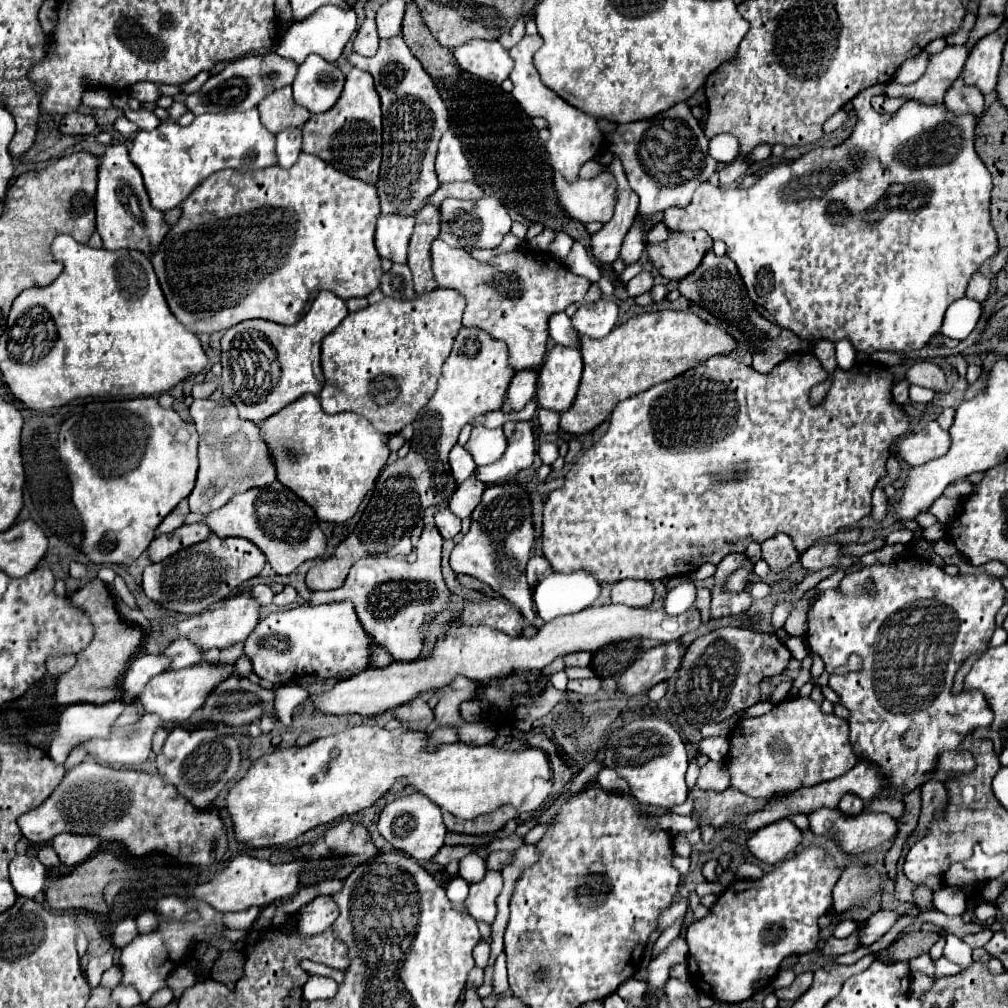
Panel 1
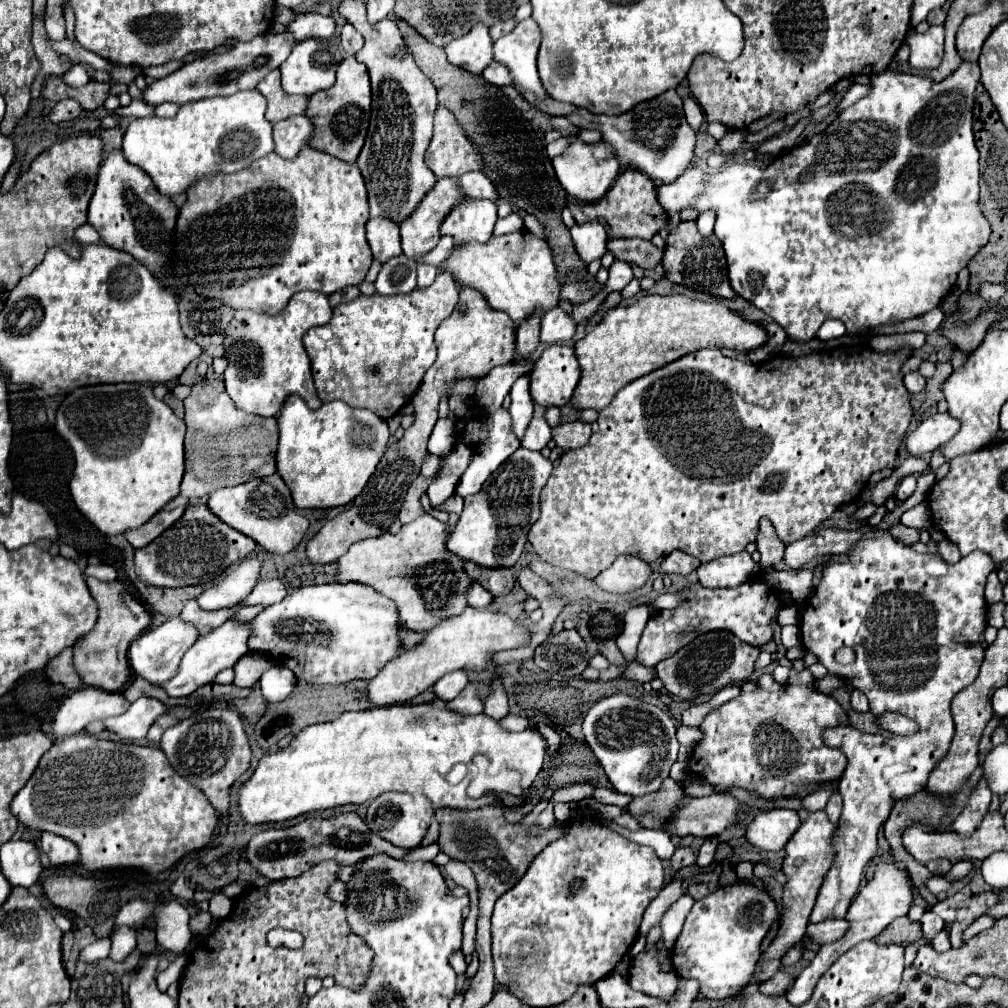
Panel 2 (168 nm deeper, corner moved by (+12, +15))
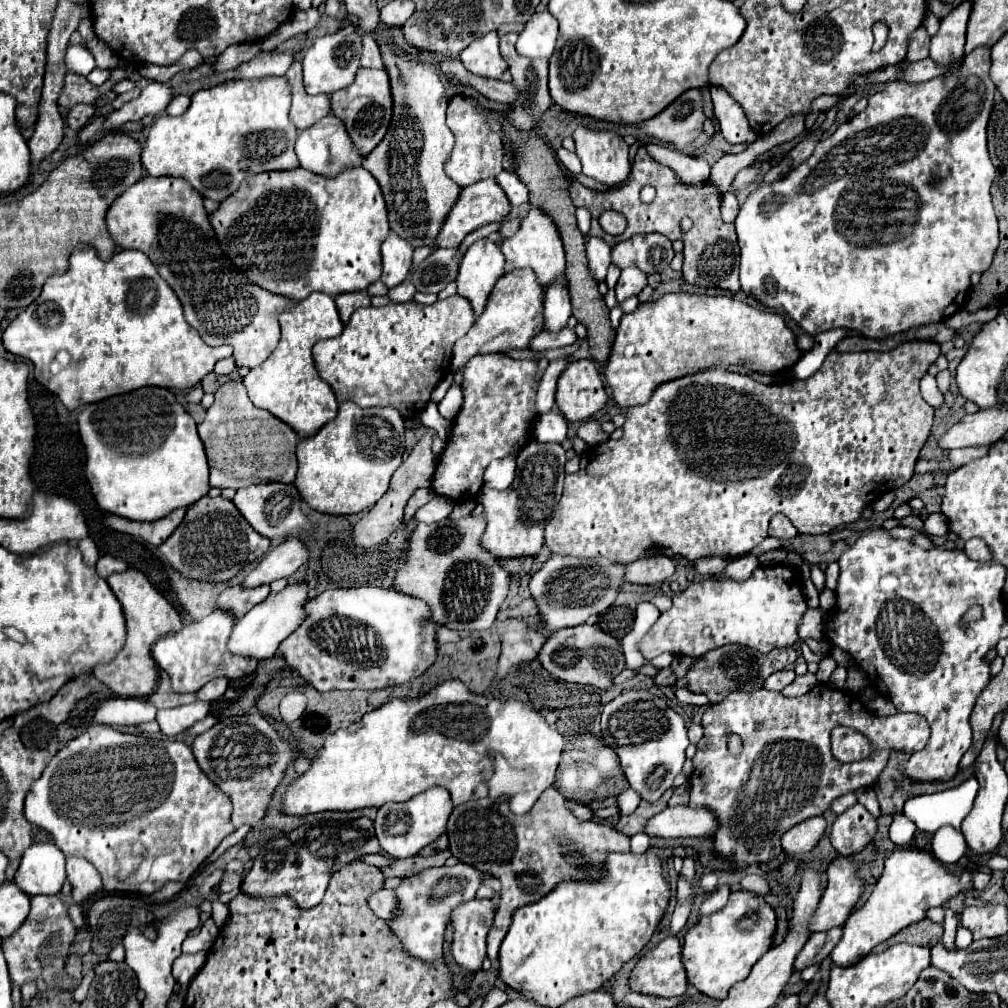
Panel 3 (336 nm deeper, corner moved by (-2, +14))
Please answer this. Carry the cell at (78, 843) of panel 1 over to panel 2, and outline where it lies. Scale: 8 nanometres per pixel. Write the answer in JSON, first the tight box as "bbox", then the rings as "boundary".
{"bbox":[40,834,78,866],"boundary":[[[42,834],[40,840],[40,848],[42,852],[50,858],[52,866],[74,866],[78,862],[78,848],[76,844],[72,844],[70,840],[64,840],[56,834]]]}

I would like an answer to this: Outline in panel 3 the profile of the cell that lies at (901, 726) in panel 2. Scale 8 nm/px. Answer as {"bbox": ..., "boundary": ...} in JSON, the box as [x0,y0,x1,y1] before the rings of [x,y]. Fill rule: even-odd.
{"bbox":[690,685,930,869],"boundary":[[[816,685],[812,691],[808,691],[808,693],[802,695],[802,697],[784,697],[784,695],[778,693],[778,691],[766,691],[766,689],[758,689],[758,691],[754,691],[754,693],[730,693],[730,695],[728,695],[726,699],[722,699],[720,703],[710,703],[710,705],[706,707],[706,711],[704,711],[704,715],[702,715],[702,727],[704,727],[704,737],[700,739],[698,751],[696,751],[694,759],[692,759],[692,761],[694,761],[694,771],[692,771],[692,775],[690,775],[690,805],[714,809],[714,813],[718,815],[718,821],[720,821],[720,829],[718,829],[716,835],[714,835],[714,851],[716,851],[720,857],[724,857],[724,859],[730,859],[730,857],[732,857],[734,863],[738,863],[736,869],[742,869],[742,867],[746,867],[746,865],[750,865],[750,863],[766,863],[766,861],[778,857],[778,853],[782,851],[782,847],[780,847],[780,837],[782,837],[782,833],[784,833],[786,829],[790,829],[792,825],[796,825],[796,823],[800,823],[800,821],[804,821],[804,819],[808,819],[808,817],[822,815],[822,813],[830,807],[830,803],[832,803],[836,797],[840,797],[840,795],[846,795],[846,793],[856,791],[856,789],[860,789],[860,787],[872,787],[872,785],[876,783],[878,775],[882,773],[882,769],[886,767],[886,761],[888,761],[888,755],[890,755],[892,749],[902,749],[902,751],[914,753],[914,751],[920,751],[920,749],[926,745],[926,741],[930,739],[930,727],[928,727],[928,721],[924,721],[924,717],[918,717],[916,713],[896,713],[896,715],[890,715],[890,717],[872,715],[854,695],[850,695],[850,693],[846,693],[846,691],[840,691],[840,689],[836,689],[836,687],[830,687],[830,685]],[[836,725],[848,725],[848,727],[858,729],[860,733],[868,735],[868,739],[874,743],[874,755],[872,755],[870,759],[862,759],[862,761],[856,761],[856,763],[840,763],[838,759],[834,759],[832,753],[830,753],[830,731],[832,731]],[[732,733],[738,735],[738,737],[742,739],[742,743],[744,743],[742,753],[736,755],[736,757],[730,755],[730,753],[728,753],[728,747],[726,747],[728,737],[730,737]]]}

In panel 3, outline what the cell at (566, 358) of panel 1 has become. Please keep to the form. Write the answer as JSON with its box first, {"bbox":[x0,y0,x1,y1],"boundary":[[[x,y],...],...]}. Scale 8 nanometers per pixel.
{"bbox":[556,359,608,421],"boundary":[[[574,359],[558,377],[556,405],[568,421],[584,421],[604,407],[608,395],[592,359]]]}

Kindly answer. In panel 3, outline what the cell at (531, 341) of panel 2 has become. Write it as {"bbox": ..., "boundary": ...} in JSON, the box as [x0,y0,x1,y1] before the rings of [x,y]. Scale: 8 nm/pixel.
{"bbox":[544,281,570,333],"boundary":[[[554,281],[554,285],[546,287],[544,293],[544,331],[556,333],[570,319],[570,297],[566,291],[566,281]]]}

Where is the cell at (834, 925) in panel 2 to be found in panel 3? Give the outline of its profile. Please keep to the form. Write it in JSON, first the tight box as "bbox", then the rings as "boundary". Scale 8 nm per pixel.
{"bbox":[794,927,842,971],"boundary":[[[834,927],[834,929],[822,931],[822,933],[812,933],[806,947],[798,953],[798,957],[794,961],[794,969],[802,971],[808,965],[820,963],[838,945],[840,937],[842,937],[842,927]]]}

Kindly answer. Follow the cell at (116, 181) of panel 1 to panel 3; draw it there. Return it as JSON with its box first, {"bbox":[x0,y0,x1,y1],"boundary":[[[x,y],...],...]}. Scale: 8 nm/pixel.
{"bbox":[106,175,294,367],"boundary":[[[150,175],[140,177],[134,185],[130,185],[130,189],[126,189],[126,191],[110,205],[108,215],[106,215],[106,225],[108,225],[110,237],[114,239],[116,245],[120,245],[122,249],[138,249],[138,251],[146,253],[146,257],[150,257],[150,261],[156,265],[156,269],[158,269],[158,273],[162,275],[162,279],[166,279],[166,283],[168,283],[168,285],[174,289],[174,293],[178,295],[180,303],[182,303],[182,307],[184,307],[184,317],[186,317],[186,321],[200,333],[200,337],[204,339],[206,345],[210,345],[210,347],[232,345],[232,347],[234,347],[234,359],[236,359],[236,365],[238,365],[238,367],[258,367],[262,361],[266,361],[266,359],[270,357],[270,353],[272,353],[274,347],[278,345],[278,337],[280,337],[280,327],[278,327],[278,321],[276,321],[274,313],[282,311],[284,307],[290,307],[290,303],[294,303],[294,301],[288,301],[288,299],[286,299],[286,303],[284,303],[284,297],[274,295],[274,293],[268,293],[268,291],[260,289],[258,285],[250,283],[244,275],[240,275],[240,273],[228,263],[228,259],[222,257],[222,251],[220,251],[220,247],[218,247],[218,243],[216,243],[216,237],[214,237],[214,231],[212,231],[212,227],[210,227],[210,223],[208,223],[208,213],[206,213],[206,209],[204,209],[204,205],[202,205],[202,195],[200,195],[198,191],[194,191],[184,179],[174,179],[174,177],[150,177]]]}

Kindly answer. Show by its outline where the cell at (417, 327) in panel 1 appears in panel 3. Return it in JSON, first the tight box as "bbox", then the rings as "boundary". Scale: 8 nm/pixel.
{"bbox":[312,293,474,419],"boundary":[[[458,293],[448,299],[438,299],[432,305],[422,305],[416,301],[388,303],[384,307],[370,305],[356,309],[338,337],[318,341],[312,349],[312,355],[320,377],[332,387],[338,403],[354,401],[360,407],[394,407],[404,419],[414,419],[430,403],[434,387],[448,375],[452,345],[456,339],[466,335],[472,325],[474,309],[470,301]]]}

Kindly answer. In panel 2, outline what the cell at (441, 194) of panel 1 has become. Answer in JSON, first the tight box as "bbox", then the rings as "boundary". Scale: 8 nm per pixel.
{"bbox":[458,172,500,202],"boundary":[[[466,172],[464,176],[458,178],[458,182],[474,198],[488,198],[492,202],[500,198],[494,182],[484,172]]]}

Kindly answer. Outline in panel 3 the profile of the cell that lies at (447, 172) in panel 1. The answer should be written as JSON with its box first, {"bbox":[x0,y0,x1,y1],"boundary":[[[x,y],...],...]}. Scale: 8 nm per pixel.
{"bbox":[446,95,504,187],"boundary":[[[454,95],[448,103],[446,123],[456,137],[454,149],[446,161],[446,175],[450,175],[450,179],[454,179],[460,187],[466,187],[480,179],[496,177],[502,171],[504,147],[500,141],[500,123],[498,121],[486,119],[482,113],[478,113],[470,99],[466,99],[462,95]]]}

